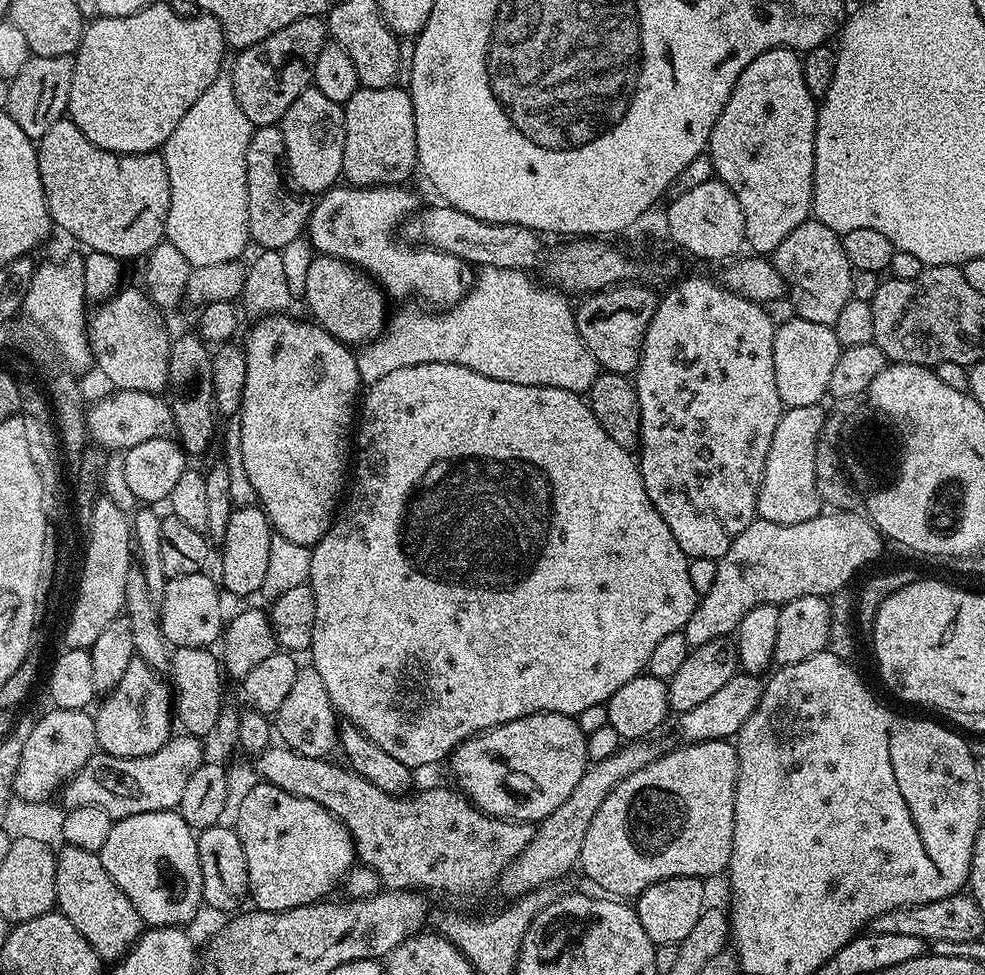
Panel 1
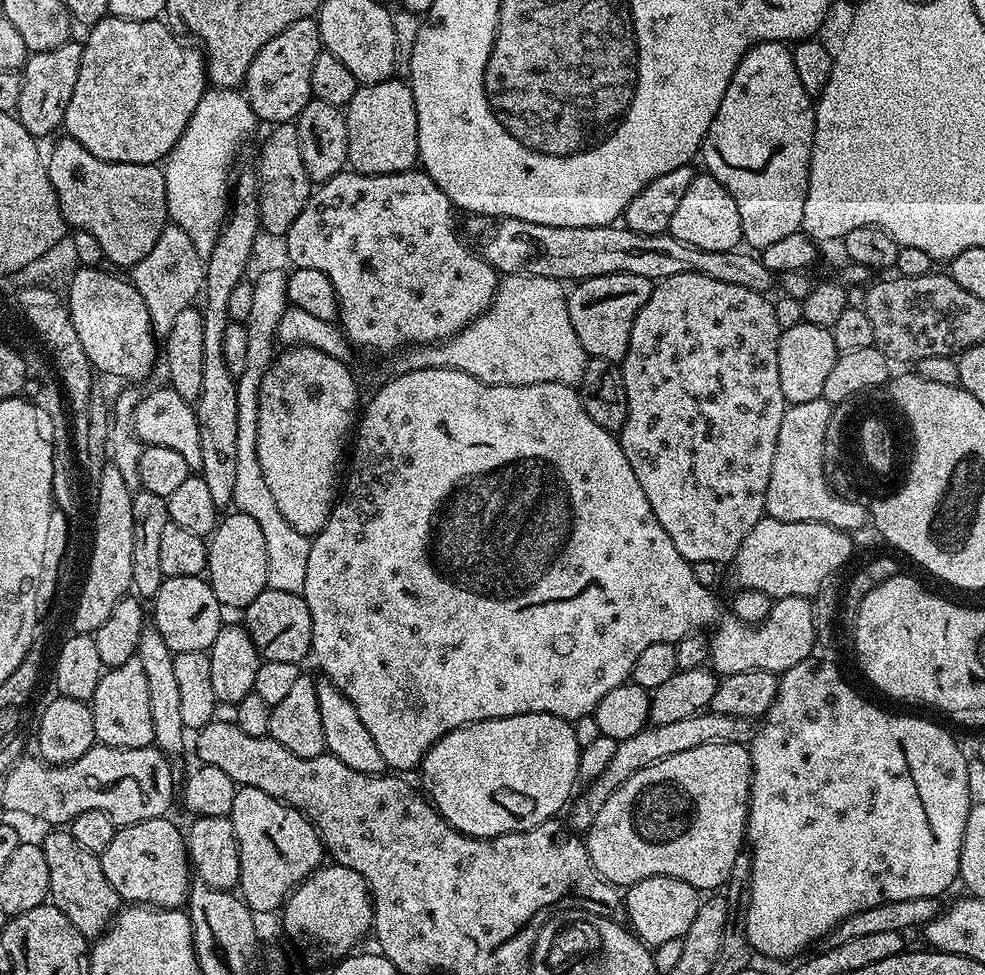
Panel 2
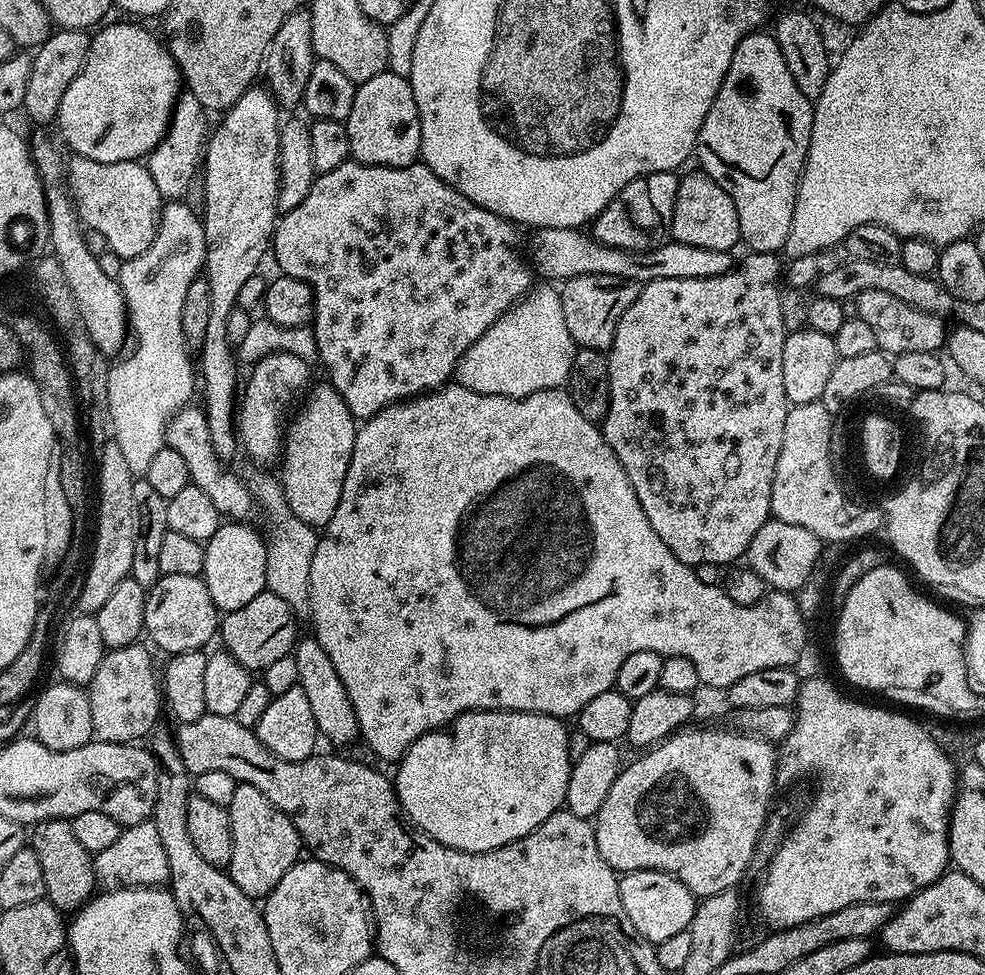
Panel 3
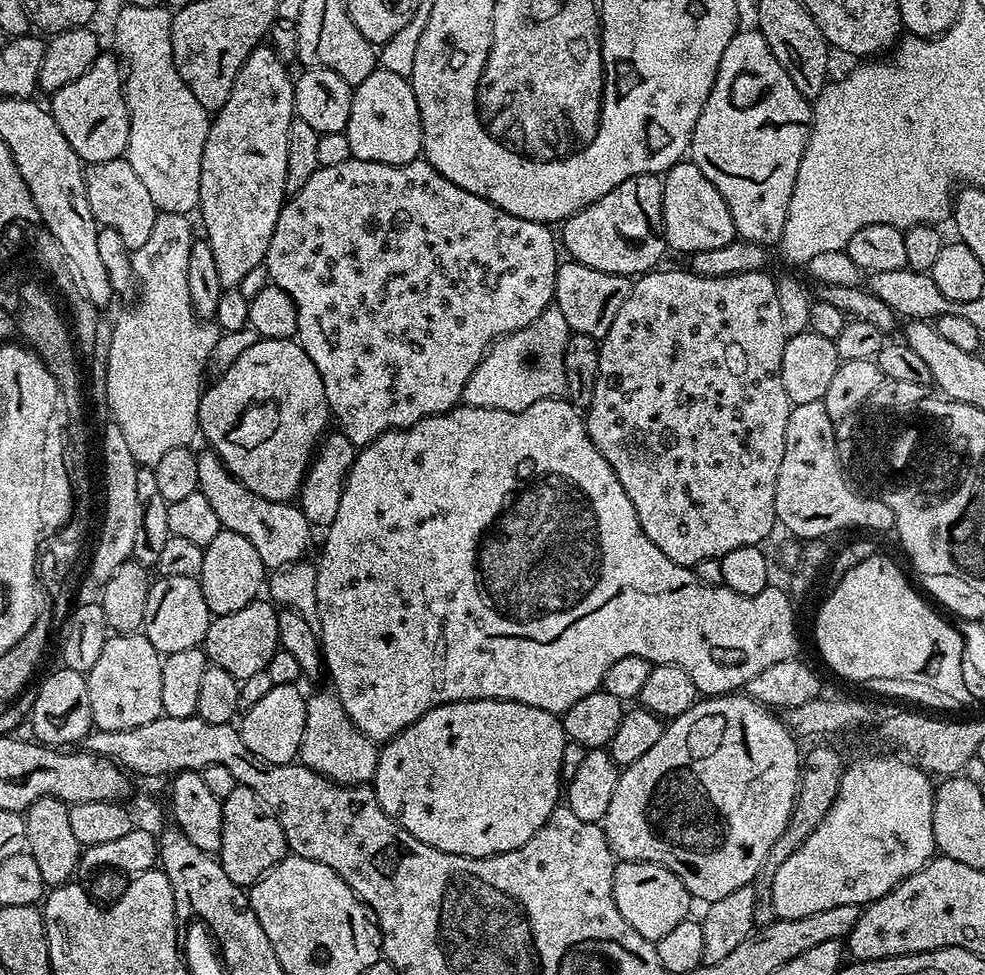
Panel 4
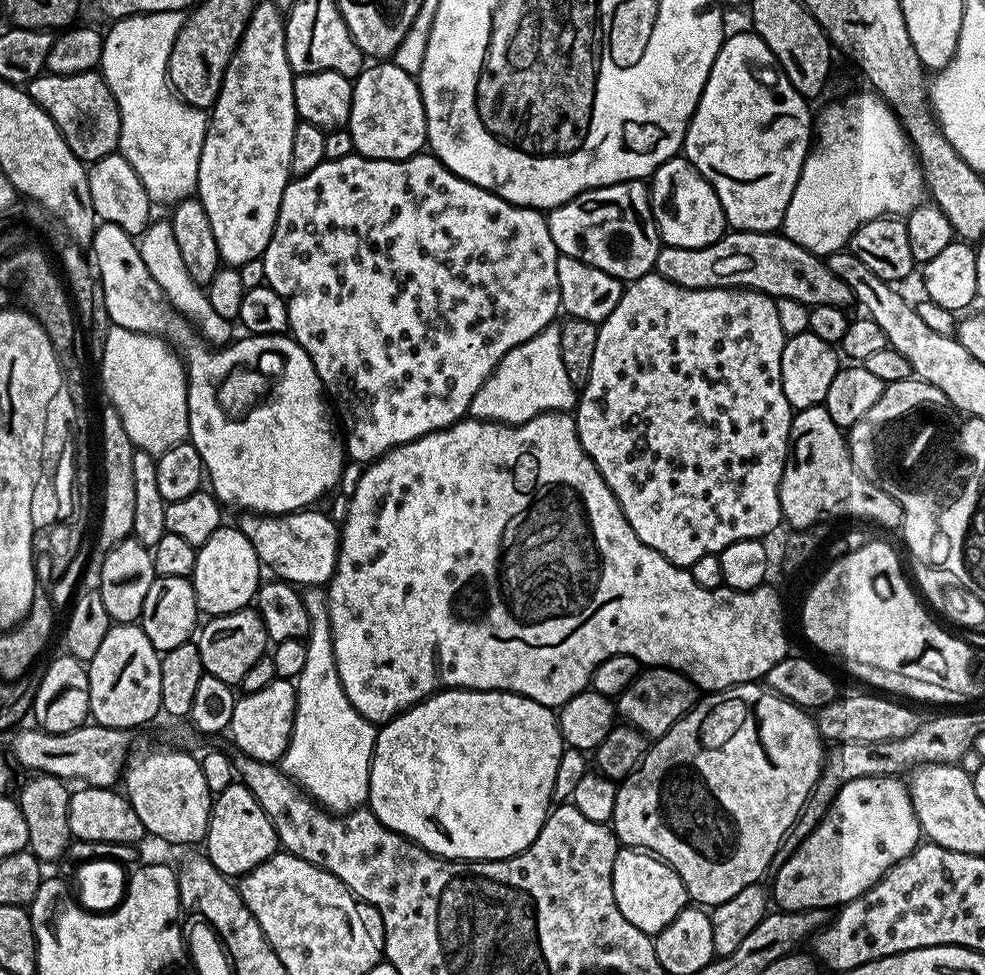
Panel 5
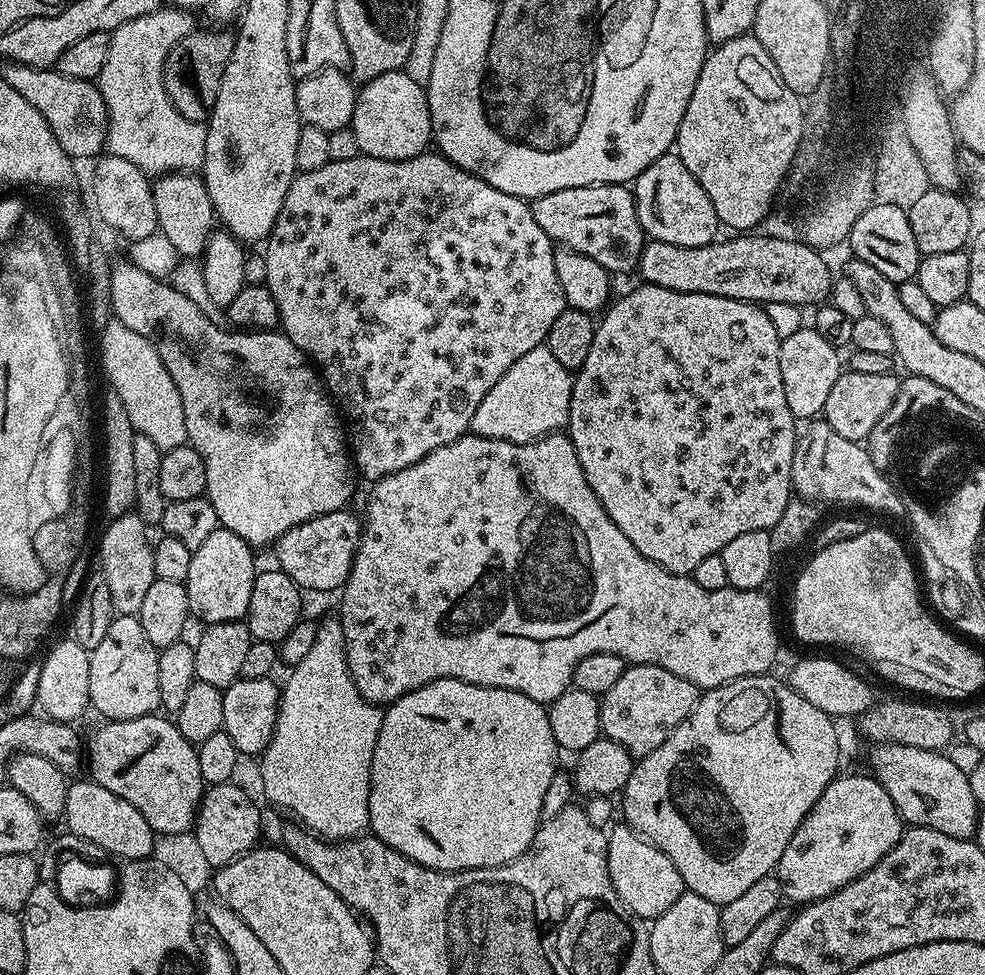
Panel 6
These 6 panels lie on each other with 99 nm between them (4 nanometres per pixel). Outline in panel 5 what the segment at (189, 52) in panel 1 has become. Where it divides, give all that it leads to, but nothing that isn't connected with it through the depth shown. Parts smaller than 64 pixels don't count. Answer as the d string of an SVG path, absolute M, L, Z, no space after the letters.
M99 71L79 72L69 76L41 74L29 80L26 91L58 126L66 146L79 160L91 162L113 155L119 146L119 108Z

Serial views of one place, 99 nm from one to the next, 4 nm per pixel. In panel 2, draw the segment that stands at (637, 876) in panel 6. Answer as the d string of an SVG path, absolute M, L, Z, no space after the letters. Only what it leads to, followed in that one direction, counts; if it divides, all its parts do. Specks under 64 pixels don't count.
M655 876L642 878L642 882L631 885L623 893L622 899L631 931L645 944L655 946L662 942L681 939L686 930L690 930L694 914L698 914L702 896L697 888L690 886L690 882L682 882L673 876Z

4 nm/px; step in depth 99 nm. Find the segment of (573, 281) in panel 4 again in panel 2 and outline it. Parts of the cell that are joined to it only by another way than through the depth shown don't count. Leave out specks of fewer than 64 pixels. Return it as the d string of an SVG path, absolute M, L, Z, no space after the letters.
M619 272L581 280L573 287L576 288L573 292L571 289L567 293L570 326L574 326L574 334L578 334L578 342L582 342L589 357L623 361L630 342L634 318L638 310L646 306L653 287L653 281L642 278L642 274Z

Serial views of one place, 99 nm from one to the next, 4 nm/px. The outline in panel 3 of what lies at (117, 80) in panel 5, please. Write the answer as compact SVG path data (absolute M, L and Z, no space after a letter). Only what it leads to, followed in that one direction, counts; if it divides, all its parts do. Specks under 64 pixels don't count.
M183 91L176 102L168 132L146 160L146 167L154 178L156 187L163 199L183 199L198 172L204 147L210 130L209 113L192 92Z

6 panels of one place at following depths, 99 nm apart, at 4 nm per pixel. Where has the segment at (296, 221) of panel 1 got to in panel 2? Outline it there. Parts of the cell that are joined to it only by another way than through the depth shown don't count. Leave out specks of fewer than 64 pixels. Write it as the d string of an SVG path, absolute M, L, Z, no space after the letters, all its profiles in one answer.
M295 123L275 125L260 148L254 175L256 178L256 197L260 211L260 226L263 231L285 237L294 218L302 214L306 202L312 197L314 182L306 174L306 162L302 162L302 146L298 146L298 130Z

